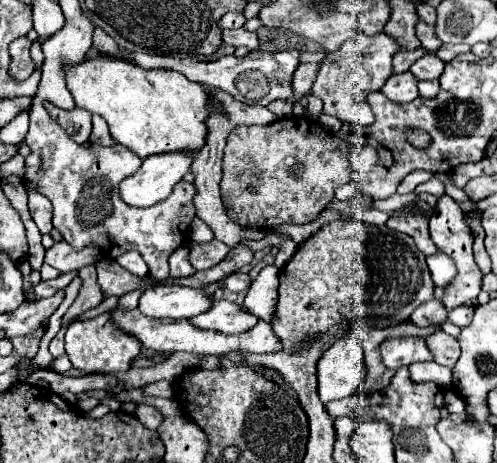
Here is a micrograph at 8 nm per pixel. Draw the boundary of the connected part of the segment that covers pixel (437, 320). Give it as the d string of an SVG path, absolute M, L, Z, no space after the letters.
M436 298L428 300L428 304L420 304L420 308L416 308L416 312L412 312L412 316L410 316L410 320L420 328L432 326L432 324L442 324L446 318L448 318L448 312L444 310L442 302Z

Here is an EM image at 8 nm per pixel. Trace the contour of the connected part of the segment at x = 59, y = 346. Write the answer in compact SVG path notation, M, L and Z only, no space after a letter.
M66 324L66 326L62 326L62 328L60 328L60 332L58 332L58 334L52 338L52 342L50 342L50 354L52 354L54 358L58 358L58 356L62 356L62 354L64 354L64 344L62 344L62 338L64 338L66 328L68 328L68 324Z

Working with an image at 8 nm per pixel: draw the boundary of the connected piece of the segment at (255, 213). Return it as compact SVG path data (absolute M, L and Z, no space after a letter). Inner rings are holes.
M288 116L282 120L274 120L266 126L236 126L226 140L224 148L224 174L220 182L222 202L226 206L228 216L240 226L280 226L280 224L304 224L312 222L334 198L334 188L340 184L350 182L350 162L348 152L352 144L340 140L336 134L330 136L318 122L310 118ZM294 168L300 168L296 174ZM248 186L254 186L256 192L252 194Z

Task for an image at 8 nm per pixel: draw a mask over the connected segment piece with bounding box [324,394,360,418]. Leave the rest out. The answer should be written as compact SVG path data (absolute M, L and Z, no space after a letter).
M352 394L352 396L346 396L344 400L334 400L332 404L324 404L324 408L334 418L336 416L350 416L354 412L358 400L360 400L360 396L358 394Z

